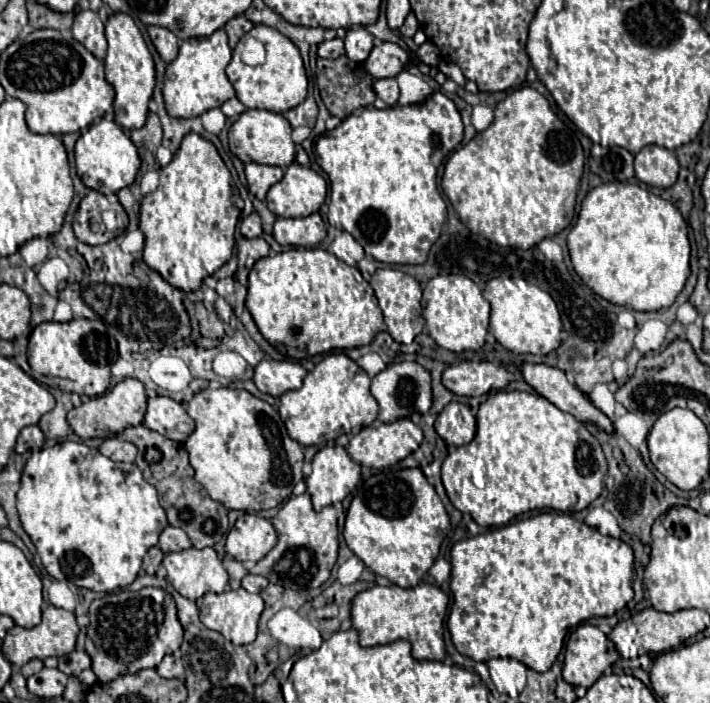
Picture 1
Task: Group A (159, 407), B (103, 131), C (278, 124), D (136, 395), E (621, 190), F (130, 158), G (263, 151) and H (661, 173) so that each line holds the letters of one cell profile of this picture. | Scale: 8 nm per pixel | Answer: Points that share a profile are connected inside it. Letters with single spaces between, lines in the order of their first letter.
A
B F
C G
D
E
H

